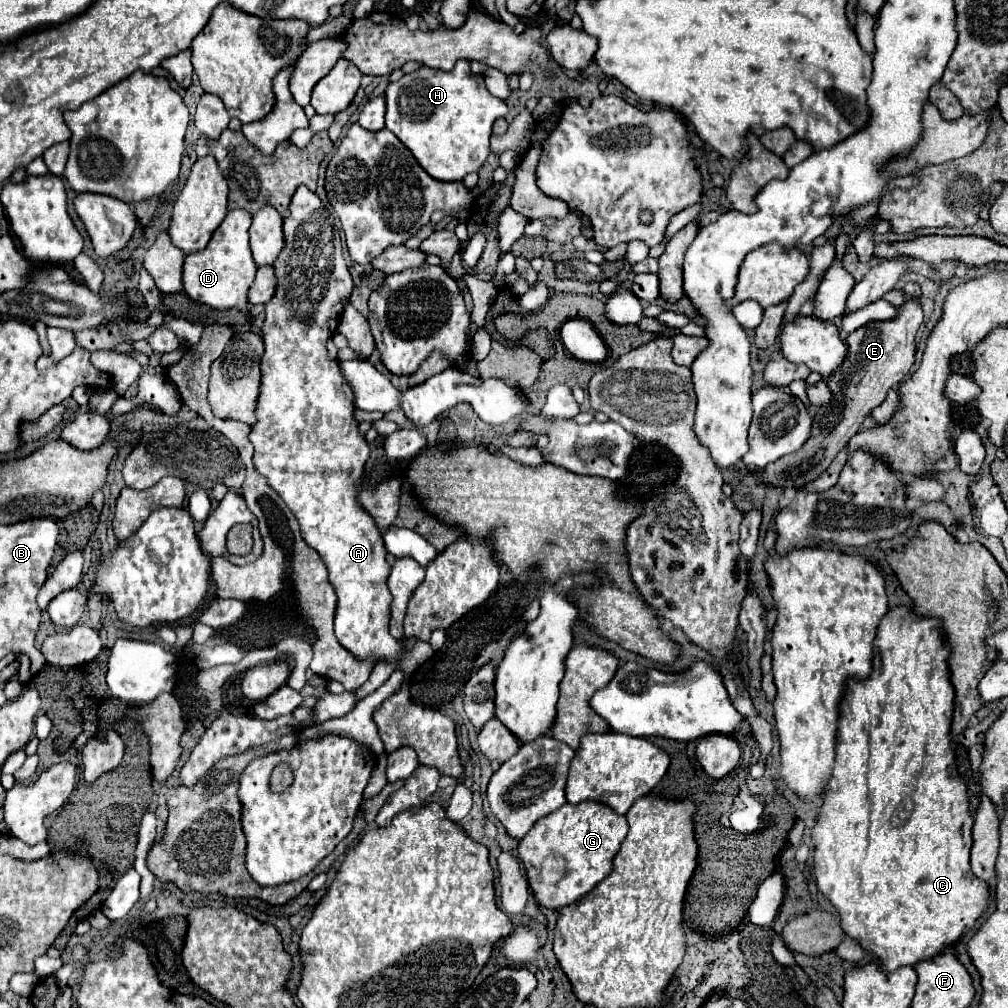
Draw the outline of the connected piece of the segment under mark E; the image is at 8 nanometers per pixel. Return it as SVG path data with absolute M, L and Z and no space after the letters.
M907 282L903 294L905 304L897 306L899 316L895 316L895 320L871 322L847 336L847 364L843 364L843 368L827 380L831 392L843 400L835 402L835 406L819 408L815 412L809 440L803 444L803 448L799 448L799 452L793 452L791 456L781 456L765 468L763 478L767 484L781 488L801 488L809 480L815 480L831 464L831 460L847 446L851 436L859 432L869 410L873 410L885 398L889 388L897 388L901 380L907 376L915 362L915 336L923 322L923 310L921 288L917 282Z

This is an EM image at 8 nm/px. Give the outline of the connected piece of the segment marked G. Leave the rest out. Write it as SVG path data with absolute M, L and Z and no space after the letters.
M601 802L565 804L553 814L537 820L517 848L537 904L549 910L561 910L591 892L611 874L613 858L627 832L629 826L625 816Z

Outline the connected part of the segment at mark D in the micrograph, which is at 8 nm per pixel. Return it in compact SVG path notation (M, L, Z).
M241 208L231 210L213 234L207 248L203 252L187 254L183 264L183 290L189 298L217 310L247 310L247 288L251 286L257 270L257 264L249 248L249 226L251 214L243 212Z

